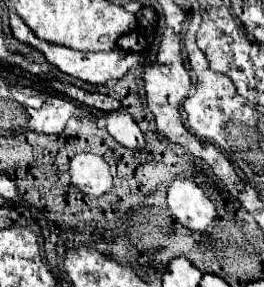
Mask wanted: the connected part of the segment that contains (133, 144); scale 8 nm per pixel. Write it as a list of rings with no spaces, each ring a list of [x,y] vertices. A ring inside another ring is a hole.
[[[119,110],[105,112],[105,120],[107,120],[107,132],[121,146],[131,148],[131,150],[141,150],[145,146],[143,132],[139,130],[135,120],[127,112],[119,112]]]

